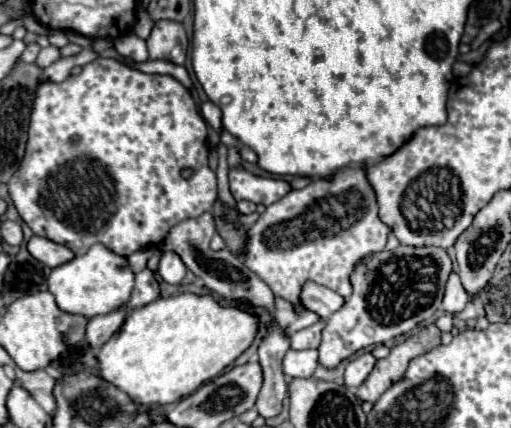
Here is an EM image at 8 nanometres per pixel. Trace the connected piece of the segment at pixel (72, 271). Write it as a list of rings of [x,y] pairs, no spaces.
[[[94,244],[86,254],[74,256],[70,262],[56,266],[48,278],[48,286],[62,312],[94,318],[128,304],[134,288],[134,272],[124,256],[114,254],[102,244]]]

